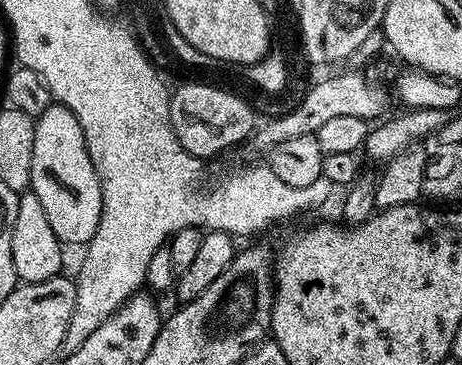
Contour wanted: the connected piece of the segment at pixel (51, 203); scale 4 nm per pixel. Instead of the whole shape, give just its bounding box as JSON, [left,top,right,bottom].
[29,105,103,245]

